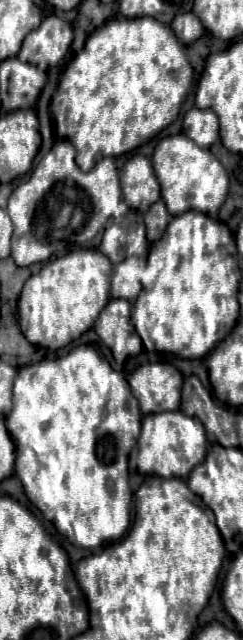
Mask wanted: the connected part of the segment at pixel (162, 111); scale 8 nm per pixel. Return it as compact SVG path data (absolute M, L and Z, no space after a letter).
M113 18L87 38L85 48L67 64L61 76L50 106L56 135L75 146L77 166L91 170L99 158L127 154L167 128L179 116L191 78L193 68L171 26L153 18Z

